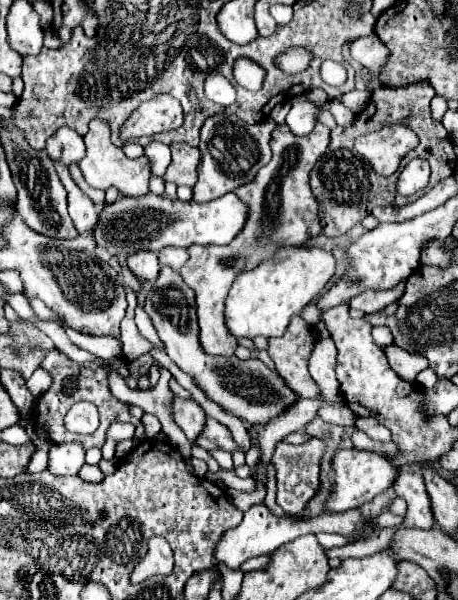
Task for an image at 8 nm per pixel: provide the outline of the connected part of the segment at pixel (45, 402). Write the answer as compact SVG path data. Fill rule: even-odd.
M51 350L51 352L45 356L45 360L41 362L41 368L45 368L45 370L51 374L53 384L51 384L51 388L49 388L45 394L41 394L41 396L37 398L35 414L33 414L33 416L35 416L37 426L47 430L51 442L55 442L55 444L79 442L85 450L87 450L87 448L93 448L93 446L101 448L101 446L105 444L107 430L109 430L109 426L111 426L113 422L131 422L131 424L135 424L135 426L139 424L139 420L129 414L129 406L113 398L113 394L111 394L111 390L109 390L109 384L107 384L107 372L101 370L99 366L95 366L95 364L79 366L79 364L75 364L73 360L69 360L63 352ZM79 400L89 400L89 402L93 402L93 404L99 408L101 428L97 428L95 434L91 434L91 436L71 434L71 432L67 432L65 426L63 426L63 418L65 418L67 410L69 410L75 402L79 402Z

